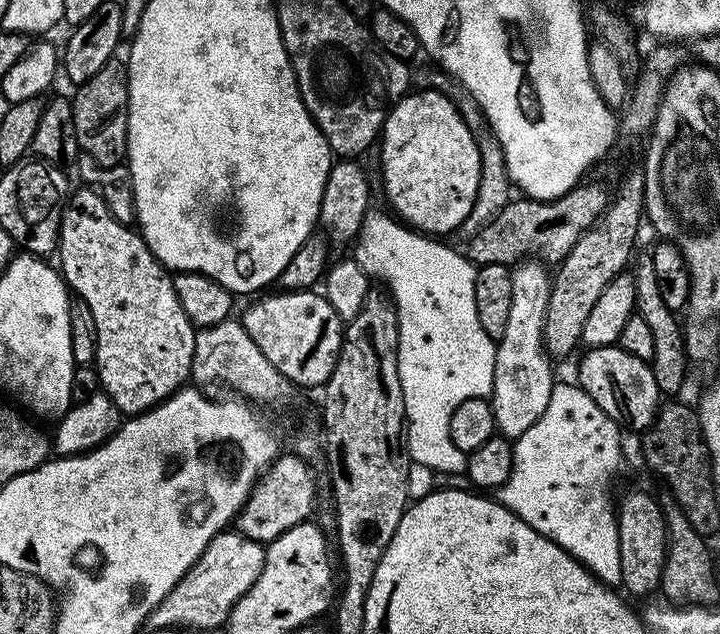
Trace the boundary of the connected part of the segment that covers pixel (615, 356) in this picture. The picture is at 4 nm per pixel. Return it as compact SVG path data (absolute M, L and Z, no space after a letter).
M619 346L589 348L583 354L585 356L580 360L578 387L590 394L590 398L598 402L603 412L627 431L629 428L637 434L647 432L662 403L662 393L658 382L654 382L651 363L634 358L634 354L626 354L626 350Z

